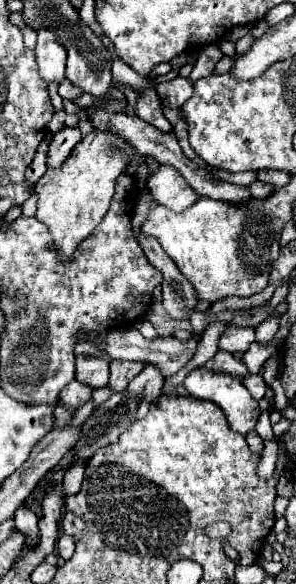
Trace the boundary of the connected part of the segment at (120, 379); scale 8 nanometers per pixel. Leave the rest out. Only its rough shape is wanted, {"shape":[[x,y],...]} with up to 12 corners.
{"shape":[[111,361],[109,387],[121,391],[145,363]]}

